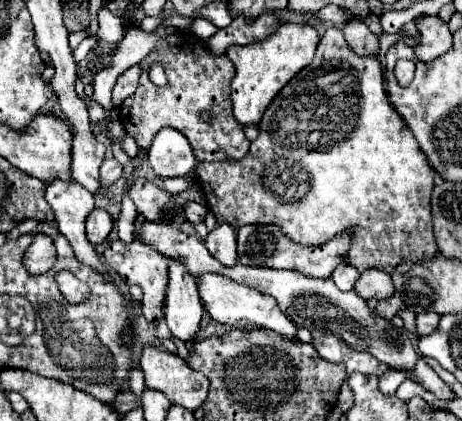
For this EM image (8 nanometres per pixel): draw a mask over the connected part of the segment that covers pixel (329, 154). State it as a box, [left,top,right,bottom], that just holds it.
[198,27,438,273]

